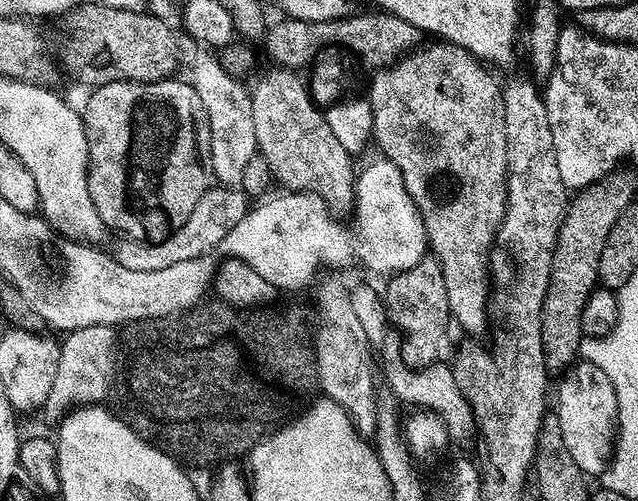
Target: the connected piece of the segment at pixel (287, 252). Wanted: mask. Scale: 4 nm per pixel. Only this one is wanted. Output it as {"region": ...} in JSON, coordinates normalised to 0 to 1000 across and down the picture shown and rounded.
{"region":[[[607,313],[591,315],[571,337],[566,335],[558,349],[556,403],[550,419],[555,435],[549,451],[538,443],[530,445],[520,417],[494,383],[420,379],[408,385],[401,397],[403,407],[398,405],[370,441],[370,463],[356,479],[365,493],[364,509],[387,529],[415,539],[420,563],[442,581],[475,573],[502,531],[541,531],[550,519],[567,525],[591,547],[603,547],[602,551],[614,551],[621,543],[644,537],[668,513],[672,495],[668,437],[658,409],[641,387],[627,335]]]}

